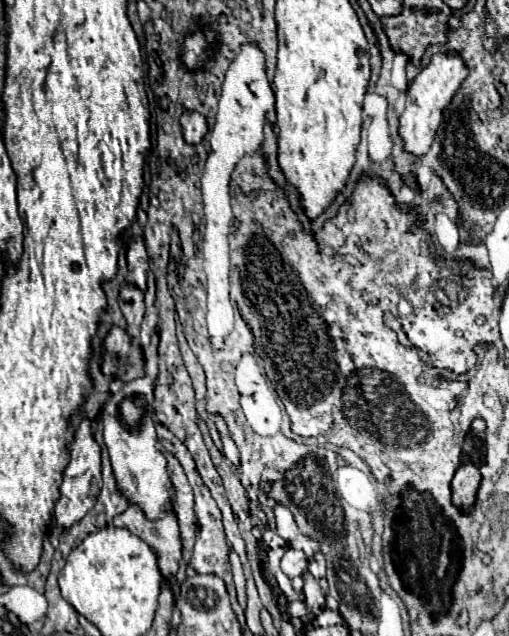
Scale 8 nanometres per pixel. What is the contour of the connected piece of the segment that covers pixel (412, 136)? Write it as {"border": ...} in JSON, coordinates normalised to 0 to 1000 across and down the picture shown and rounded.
{"border":[[[853,85],[845,101],[802,135],[798,170],[794,170],[794,179],[786,182],[786,201],[782,201],[794,236],[802,242],[825,248],[845,236],[857,204],[868,195],[868,176],[884,164],[892,148],[904,142],[904,132],[912,129],[916,116],[919,110],[896,85]]]}

